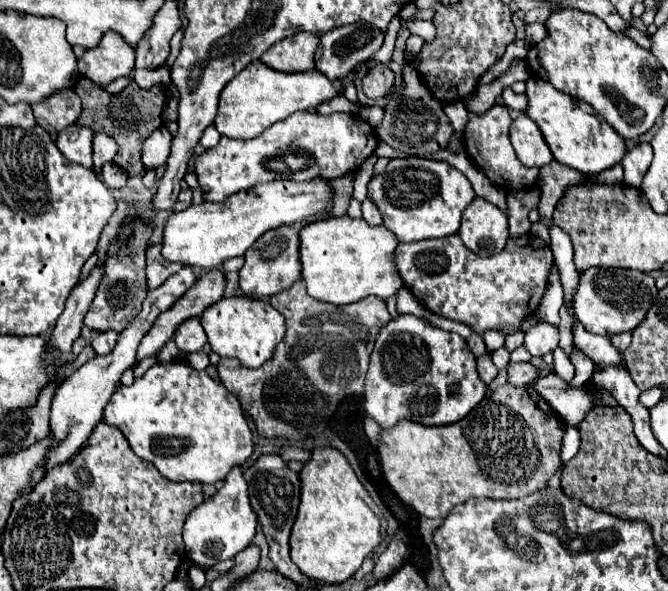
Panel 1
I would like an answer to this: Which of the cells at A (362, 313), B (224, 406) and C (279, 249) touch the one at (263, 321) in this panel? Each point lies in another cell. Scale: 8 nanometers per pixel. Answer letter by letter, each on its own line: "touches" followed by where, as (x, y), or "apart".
A: touches (275, 345)
B: apart
C: touches (255, 297)

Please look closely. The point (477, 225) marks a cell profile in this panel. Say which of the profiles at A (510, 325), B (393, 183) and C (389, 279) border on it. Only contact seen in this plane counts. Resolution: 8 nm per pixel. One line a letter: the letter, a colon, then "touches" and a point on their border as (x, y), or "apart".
A: touches (480, 254)
B: touches (462, 214)
C: apart

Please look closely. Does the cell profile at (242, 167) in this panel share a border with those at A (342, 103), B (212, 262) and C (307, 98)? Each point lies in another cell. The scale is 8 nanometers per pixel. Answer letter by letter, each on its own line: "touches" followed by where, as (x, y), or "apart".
A: touches (335, 112)
B: touches (266, 182)
C: touches (265, 129)

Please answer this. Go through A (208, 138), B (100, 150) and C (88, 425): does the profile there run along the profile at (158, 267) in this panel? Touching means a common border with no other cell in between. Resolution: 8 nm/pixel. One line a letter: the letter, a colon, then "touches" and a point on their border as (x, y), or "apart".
A: apart
B: apart
C: touches (166, 278)

